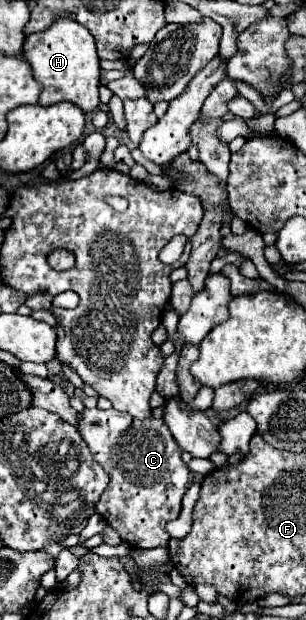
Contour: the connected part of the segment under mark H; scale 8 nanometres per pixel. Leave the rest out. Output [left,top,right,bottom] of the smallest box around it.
[22,18,100,114]

